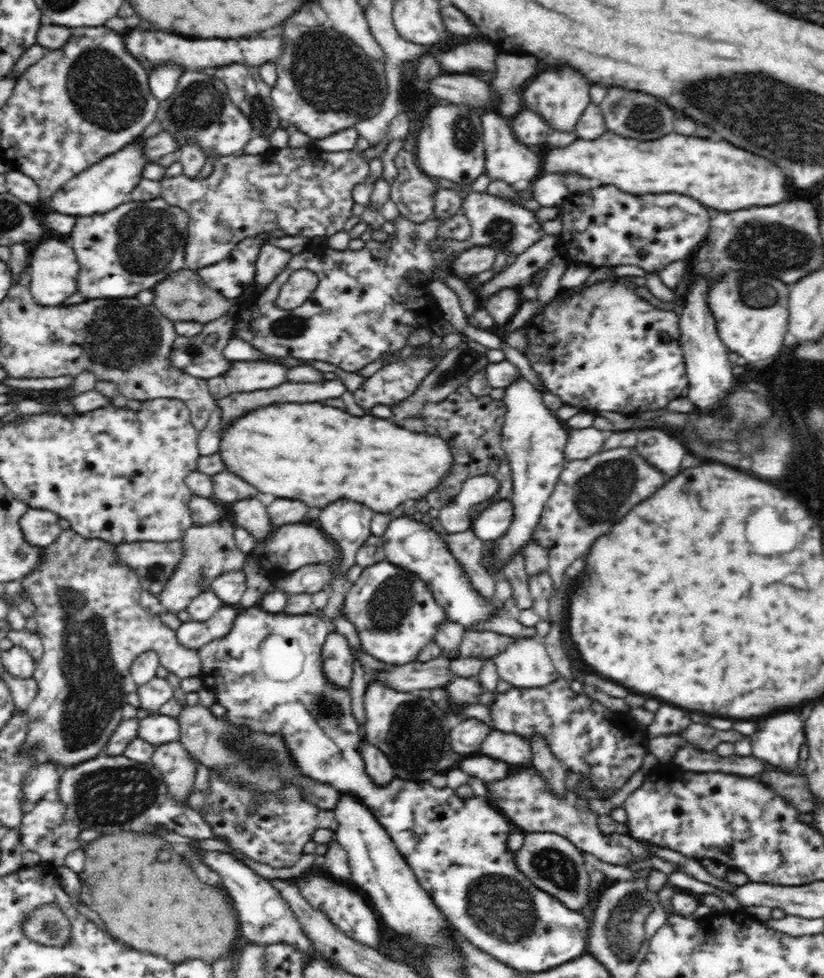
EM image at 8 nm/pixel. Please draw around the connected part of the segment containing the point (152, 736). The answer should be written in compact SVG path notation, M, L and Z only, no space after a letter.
M156 713L139 720L138 723L140 723L138 737L155 747L172 740L180 741L180 723L177 722L176 717Z

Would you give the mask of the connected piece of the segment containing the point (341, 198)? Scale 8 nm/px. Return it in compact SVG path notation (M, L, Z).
M289 147L268 154L219 156L212 161L214 170L209 177L181 174L160 179L164 201L188 213L187 268L196 271L216 264L228 257L241 240L260 238L275 228L281 228L286 235L309 239L340 232L344 222L353 216L352 188L366 180L369 166L358 150L314 150L314 154L314 158L308 158L308 150Z

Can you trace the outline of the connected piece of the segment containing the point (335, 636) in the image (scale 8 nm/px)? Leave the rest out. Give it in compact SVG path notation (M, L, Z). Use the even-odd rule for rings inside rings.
M336 629L328 632L323 646L323 671L328 681L340 689L350 686L354 672L354 656L350 652L348 639Z

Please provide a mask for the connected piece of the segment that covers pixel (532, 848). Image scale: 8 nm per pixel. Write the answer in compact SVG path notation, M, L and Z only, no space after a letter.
M523 832L524 841L521 849L514 852L514 861L526 878L540 890L555 896L568 908L589 915L590 908L590 869L582 855L567 838L550 832Z

